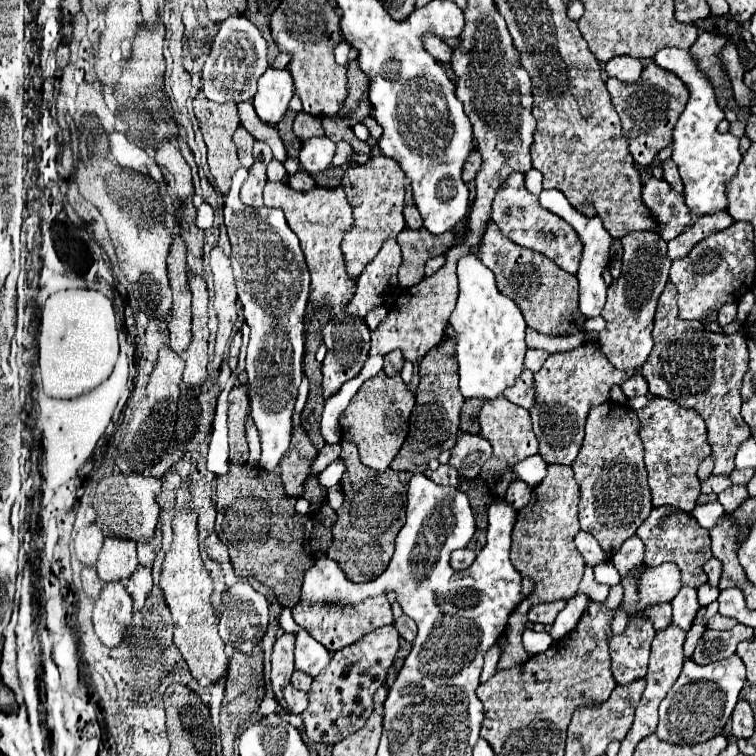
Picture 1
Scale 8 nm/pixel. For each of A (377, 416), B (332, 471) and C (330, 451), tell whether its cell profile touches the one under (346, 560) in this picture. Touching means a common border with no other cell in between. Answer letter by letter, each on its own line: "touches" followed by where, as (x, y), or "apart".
A: touches (360, 457)
B: touches (343, 470)
C: touches (340, 450)

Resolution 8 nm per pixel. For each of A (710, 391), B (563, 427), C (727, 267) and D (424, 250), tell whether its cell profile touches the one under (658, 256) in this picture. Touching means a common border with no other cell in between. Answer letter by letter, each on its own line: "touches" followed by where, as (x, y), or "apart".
A: touches (653, 326)
B: touches (611, 362)
C: touches (668, 271)
D: apart

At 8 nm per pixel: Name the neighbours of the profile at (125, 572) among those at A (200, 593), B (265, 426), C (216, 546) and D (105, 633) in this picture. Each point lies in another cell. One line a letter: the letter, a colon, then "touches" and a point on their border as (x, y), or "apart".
A: apart
B: apart
C: apart
D: touches (113, 581)

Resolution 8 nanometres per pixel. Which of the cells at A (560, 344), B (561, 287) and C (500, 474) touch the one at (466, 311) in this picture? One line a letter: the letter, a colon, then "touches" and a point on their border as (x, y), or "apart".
A: touches (525, 337)
B: touches (499, 290)
C: touches (494, 398)

